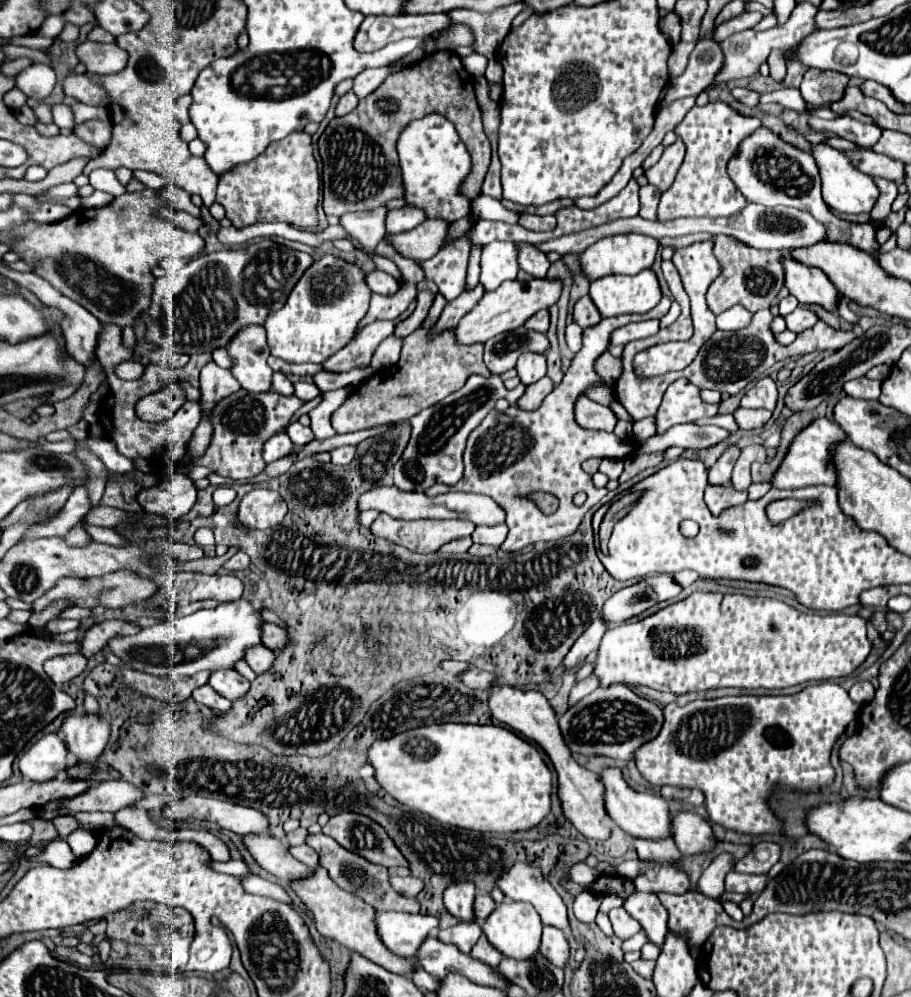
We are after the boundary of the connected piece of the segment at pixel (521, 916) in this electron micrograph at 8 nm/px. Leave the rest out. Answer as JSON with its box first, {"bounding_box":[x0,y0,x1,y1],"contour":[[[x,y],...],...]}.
{"bounding_box":[482,902,542,960],"contour":[[[502,902],[496,910],[486,918],[482,924],[482,932],[486,934],[488,942],[502,952],[506,958],[514,960],[532,960],[540,950],[540,936],[542,936],[542,920],[534,912],[530,904],[524,902]]]}

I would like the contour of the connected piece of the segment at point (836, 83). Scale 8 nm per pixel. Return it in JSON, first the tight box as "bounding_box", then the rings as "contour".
{"bounding_box":[800,68,848,106],"contour":[[[808,68],[800,92],[806,102],[820,106],[820,104],[830,104],[834,100],[840,100],[846,84],[848,84],[848,76],[840,72],[822,72],[816,68]]]}

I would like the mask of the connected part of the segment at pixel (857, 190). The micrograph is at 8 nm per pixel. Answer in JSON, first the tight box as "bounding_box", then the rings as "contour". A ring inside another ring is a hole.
{"bounding_box":[812,144,880,214],"contour":[[[814,144],[812,152],[814,152],[816,164],[820,168],[822,196],[826,200],[826,204],[838,212],[844,212],[844,214],[868,214],[868,212],[872,212],[872,208],[880,196],[880,190],[878,190],[874,178],[856,170],[850,162],[846,162],[846,156],[842,152],[838,152],[826,144]]]}

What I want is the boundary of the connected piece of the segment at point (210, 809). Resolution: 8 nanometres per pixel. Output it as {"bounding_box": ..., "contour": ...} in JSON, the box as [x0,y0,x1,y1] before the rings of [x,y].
{"bounding_box":[162,796,268,834],"contour":[[[186,796],[162,808],[168,820],[208,820],[236,834],[268,834],[268,816],[256,808],[232,804],[222,796]]]}

